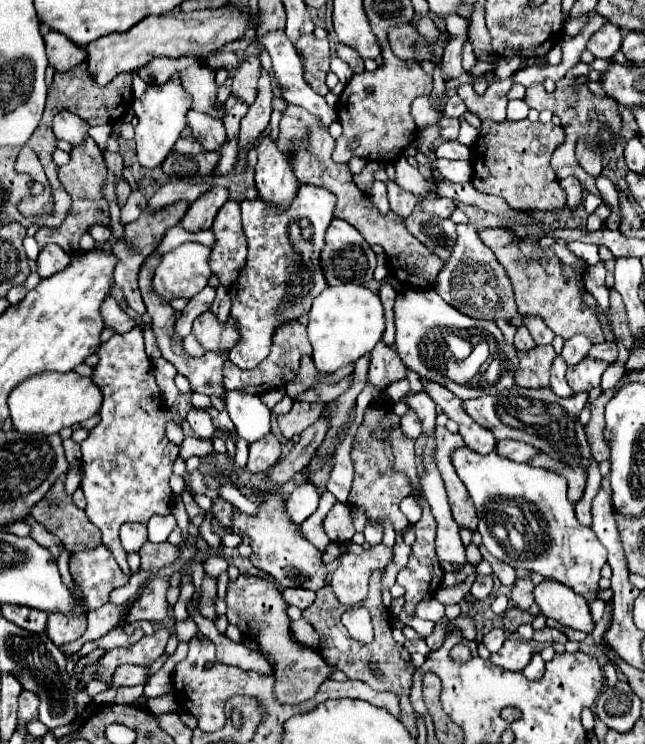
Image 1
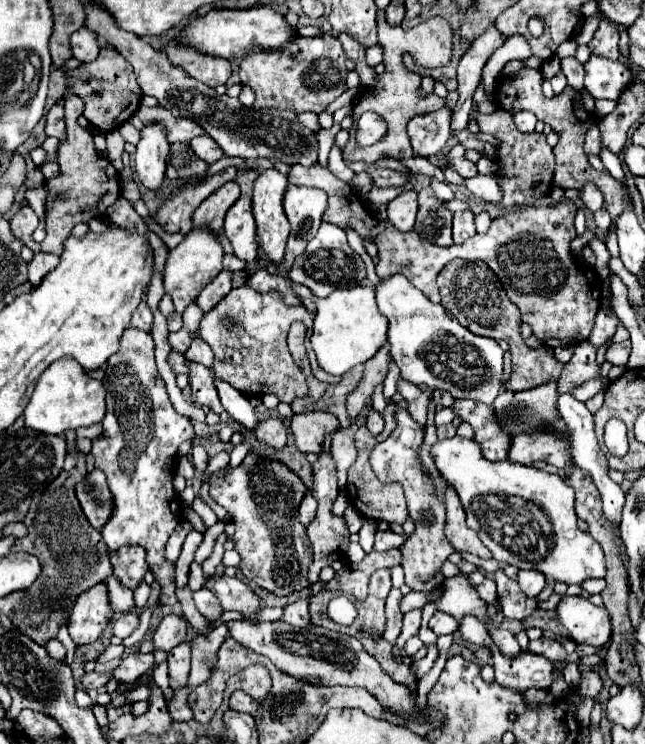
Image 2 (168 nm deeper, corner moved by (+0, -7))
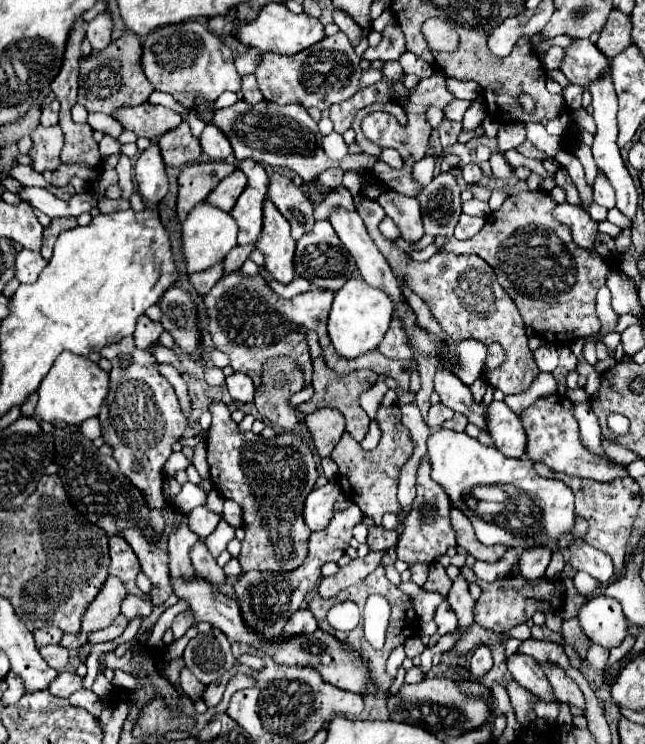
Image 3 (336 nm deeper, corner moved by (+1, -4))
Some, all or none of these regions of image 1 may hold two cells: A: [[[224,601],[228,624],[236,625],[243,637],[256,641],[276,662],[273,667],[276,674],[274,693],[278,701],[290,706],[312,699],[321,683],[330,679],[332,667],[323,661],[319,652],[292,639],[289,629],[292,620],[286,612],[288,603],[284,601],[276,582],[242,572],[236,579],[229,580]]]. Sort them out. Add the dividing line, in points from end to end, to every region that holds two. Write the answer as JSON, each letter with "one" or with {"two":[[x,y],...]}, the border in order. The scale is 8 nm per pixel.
{"A":"one"}

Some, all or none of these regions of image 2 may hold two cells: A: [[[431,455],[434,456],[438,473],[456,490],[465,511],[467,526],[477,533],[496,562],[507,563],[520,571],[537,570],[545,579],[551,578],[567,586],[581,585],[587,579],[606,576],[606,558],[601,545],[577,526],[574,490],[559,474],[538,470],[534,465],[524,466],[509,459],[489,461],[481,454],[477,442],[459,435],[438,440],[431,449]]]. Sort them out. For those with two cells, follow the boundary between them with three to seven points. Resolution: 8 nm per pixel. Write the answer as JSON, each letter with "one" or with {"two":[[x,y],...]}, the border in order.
{"A":"one"}

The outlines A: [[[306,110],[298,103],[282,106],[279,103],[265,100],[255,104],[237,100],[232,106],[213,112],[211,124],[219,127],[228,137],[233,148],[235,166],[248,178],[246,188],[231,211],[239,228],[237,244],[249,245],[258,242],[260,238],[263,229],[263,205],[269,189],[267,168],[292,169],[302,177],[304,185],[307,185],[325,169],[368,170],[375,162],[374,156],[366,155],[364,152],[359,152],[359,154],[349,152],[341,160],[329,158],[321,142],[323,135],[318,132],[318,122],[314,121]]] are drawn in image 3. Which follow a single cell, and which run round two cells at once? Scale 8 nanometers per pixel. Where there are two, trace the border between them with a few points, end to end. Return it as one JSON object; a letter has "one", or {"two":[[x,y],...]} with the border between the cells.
{"A":{"two":[[235,161],[249,157],[266,168]]}}

